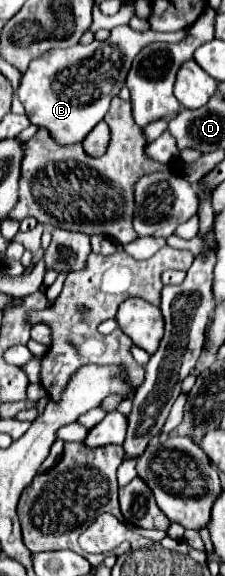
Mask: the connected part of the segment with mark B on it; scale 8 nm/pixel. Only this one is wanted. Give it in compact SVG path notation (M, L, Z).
M120 25L112 29L110 41L106 43L94 39L90 45L52 49L28 65L16 91L18 99L22 101L28 119L38 127L46 127L60 145L82 141L92 127L104 119L112 97L116 97L124 85L124 75L130 71L136 53L152 41L181 41L190 28L174 33L138 33L130 25Z

